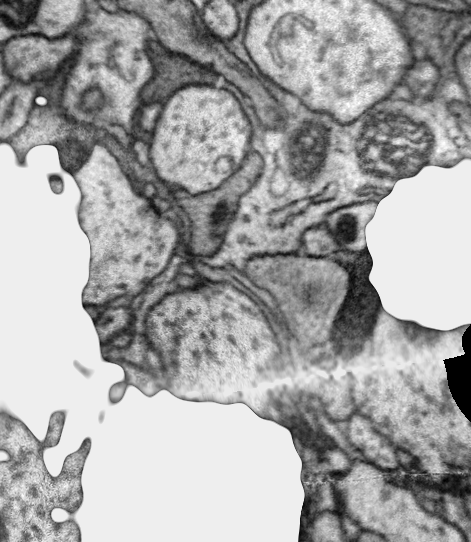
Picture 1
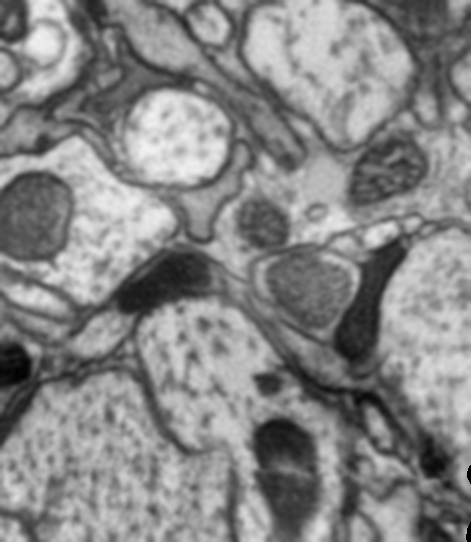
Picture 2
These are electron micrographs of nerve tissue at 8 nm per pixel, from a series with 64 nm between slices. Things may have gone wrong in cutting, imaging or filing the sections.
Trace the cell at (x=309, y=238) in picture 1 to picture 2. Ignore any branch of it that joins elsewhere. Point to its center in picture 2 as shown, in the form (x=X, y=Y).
(x=348, y=245)

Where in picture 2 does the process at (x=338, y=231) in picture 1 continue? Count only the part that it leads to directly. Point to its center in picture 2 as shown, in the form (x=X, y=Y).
(x=382, y=234)

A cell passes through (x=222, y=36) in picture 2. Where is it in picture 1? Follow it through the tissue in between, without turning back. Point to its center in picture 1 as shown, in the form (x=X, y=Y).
(x=220, y=16)

